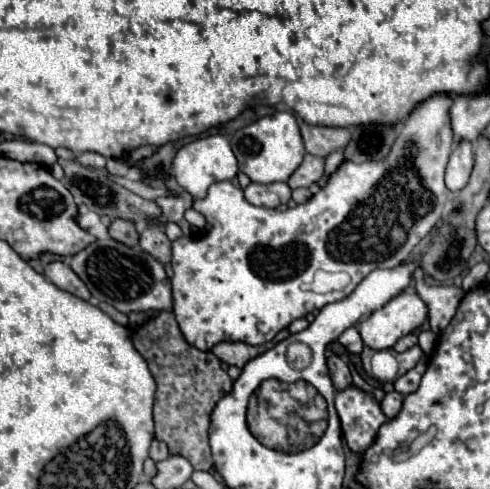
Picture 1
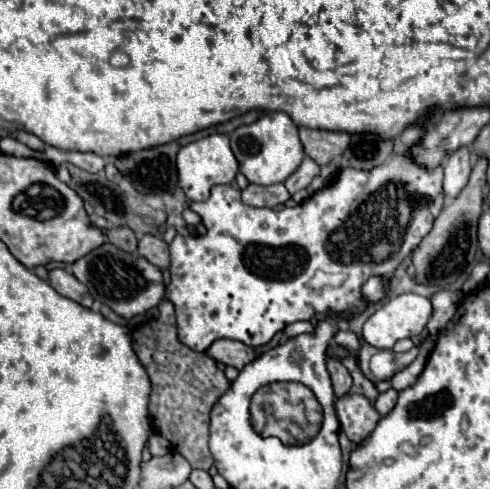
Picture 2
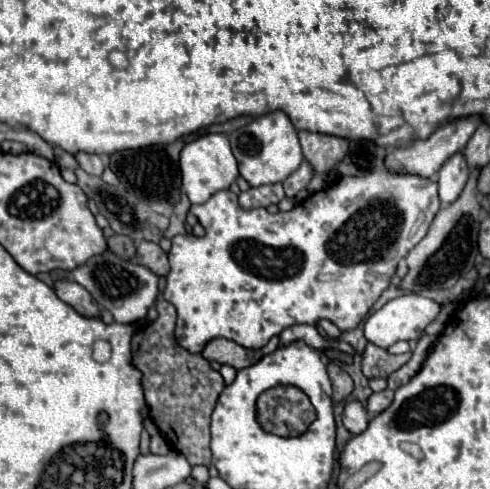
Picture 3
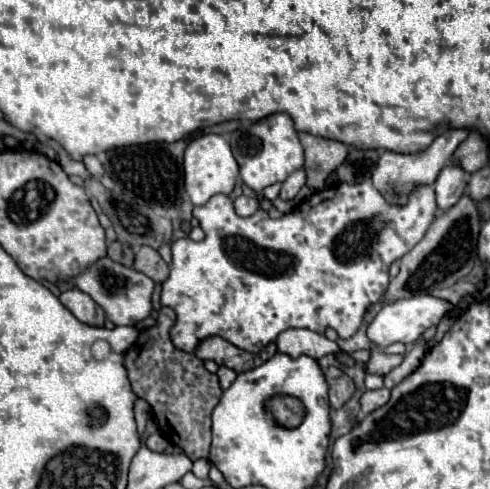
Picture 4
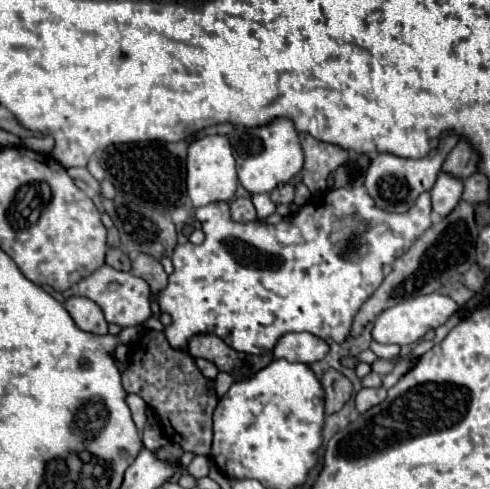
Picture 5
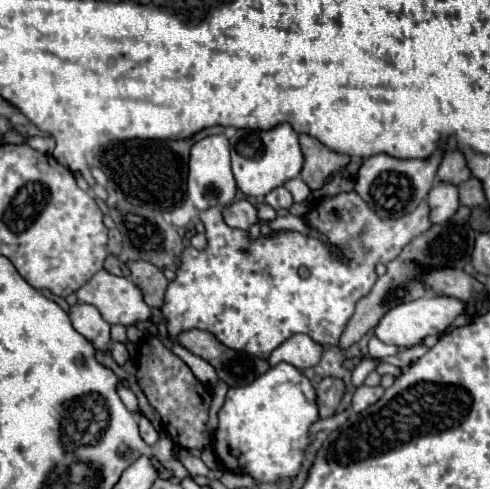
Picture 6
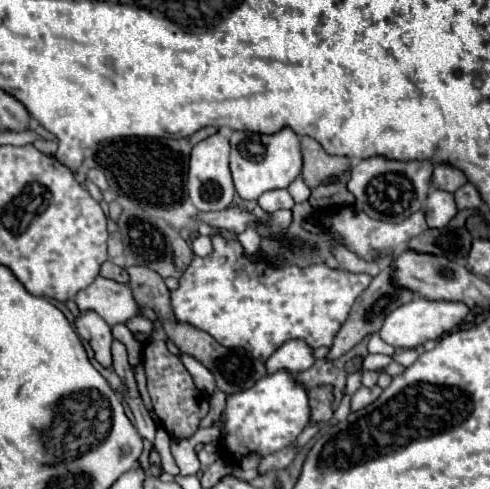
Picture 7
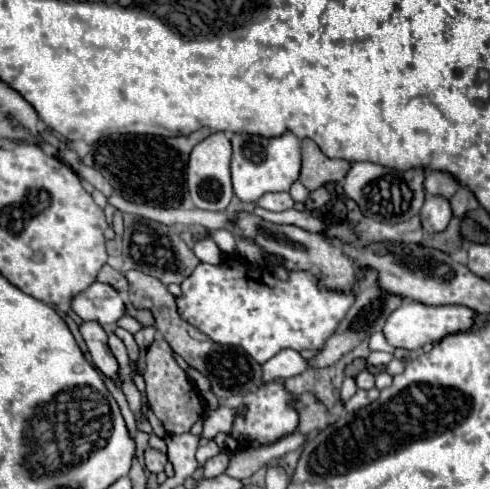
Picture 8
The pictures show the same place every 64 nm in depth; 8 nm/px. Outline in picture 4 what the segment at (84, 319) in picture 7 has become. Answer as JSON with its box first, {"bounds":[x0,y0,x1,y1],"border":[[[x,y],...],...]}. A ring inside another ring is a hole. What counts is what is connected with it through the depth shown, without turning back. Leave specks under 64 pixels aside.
{"bounds":[60,290,104,328],"border":[[[68,290],[60,296],[60,302],[82,322],[94,328],[104,328],[104,310],[84,292],[80,290]]]}

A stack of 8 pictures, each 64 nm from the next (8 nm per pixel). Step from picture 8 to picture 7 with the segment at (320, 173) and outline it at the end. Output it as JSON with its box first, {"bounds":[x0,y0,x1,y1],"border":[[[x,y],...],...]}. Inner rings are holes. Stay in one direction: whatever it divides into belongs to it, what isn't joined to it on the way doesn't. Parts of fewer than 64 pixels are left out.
{"bounds":[302,136,350,188],"border":[[[310,136],[302,138],[302,156],[304,156],[302,180],[306,182],[308,188],[316,188],[330,178],[338,178],[350,168],[348,158],[326,154],[322,146]]]}

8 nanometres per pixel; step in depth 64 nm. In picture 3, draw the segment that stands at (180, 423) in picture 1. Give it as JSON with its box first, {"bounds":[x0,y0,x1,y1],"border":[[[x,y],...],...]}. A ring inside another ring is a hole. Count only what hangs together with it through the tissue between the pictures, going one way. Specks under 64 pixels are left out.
{"bounds":[132,300,224,466],"border":[[[158,300],[158,318],[148,326],[140,328],[132,338],[132,366],[142,372],[142,388],[146,406],[154,424],[160,428],[164,438],[182,452],[192,466],[210,466],[210,414],[216,406],[224,380],[220,372],[210,368],[210,362],[200,354],[190,354],[174,340],[176,308]]]}

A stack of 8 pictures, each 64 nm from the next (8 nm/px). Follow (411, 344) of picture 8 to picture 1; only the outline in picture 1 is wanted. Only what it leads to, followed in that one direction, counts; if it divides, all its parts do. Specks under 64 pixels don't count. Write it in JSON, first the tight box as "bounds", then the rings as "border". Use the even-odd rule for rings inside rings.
{"bounds":[358,292,428,350],"border":[[[400,292],[370,318],[362,320],[358,332],[372,350],[386,350],[406,334],[416,332],[428,318],[428,306],[416,292]]]}

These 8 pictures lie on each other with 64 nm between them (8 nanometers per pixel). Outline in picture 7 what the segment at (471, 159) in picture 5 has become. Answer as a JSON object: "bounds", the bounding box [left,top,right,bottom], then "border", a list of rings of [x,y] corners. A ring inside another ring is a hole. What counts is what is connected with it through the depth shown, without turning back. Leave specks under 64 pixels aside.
{"bounds":[430,164,466,192],"border":[[[440,164],[440,166],[434,166],[434,172],[432,172],[432,180],[430,184],[436,188],[436,190],[444,190],[444,192],[456,192],[460,186],[466,184],[466,178],[460,170],[448,166],[448,164]]]}

